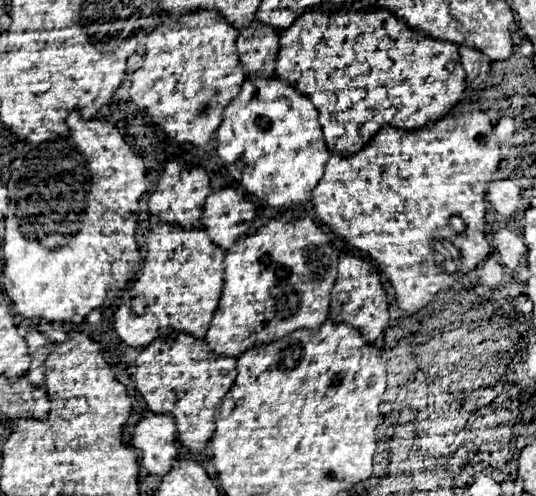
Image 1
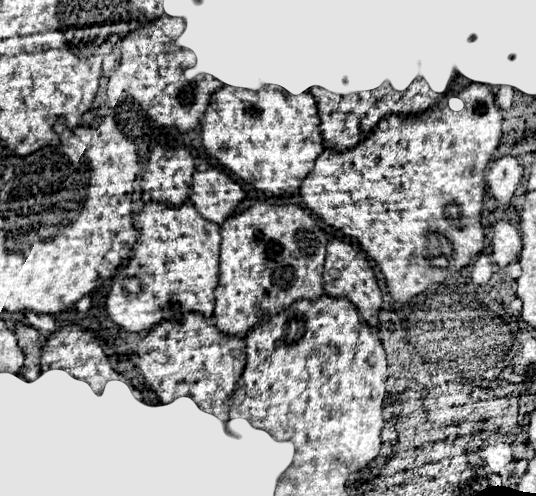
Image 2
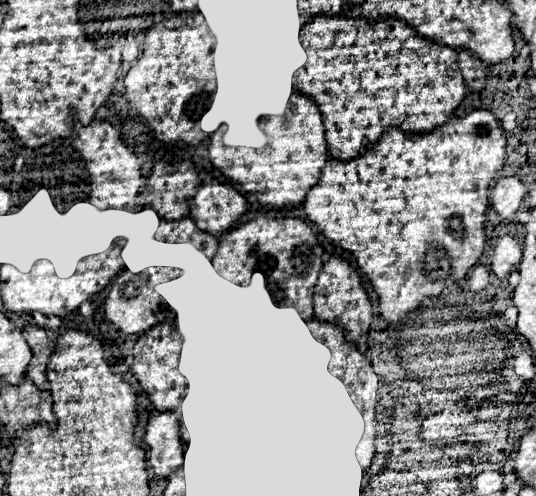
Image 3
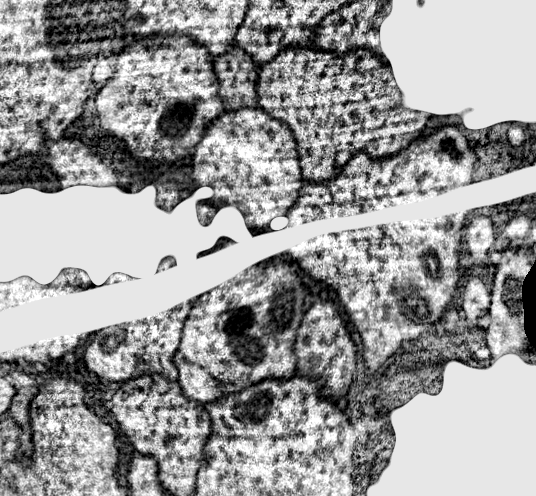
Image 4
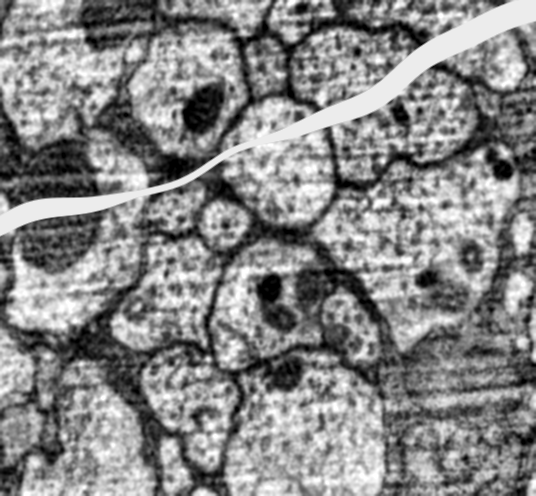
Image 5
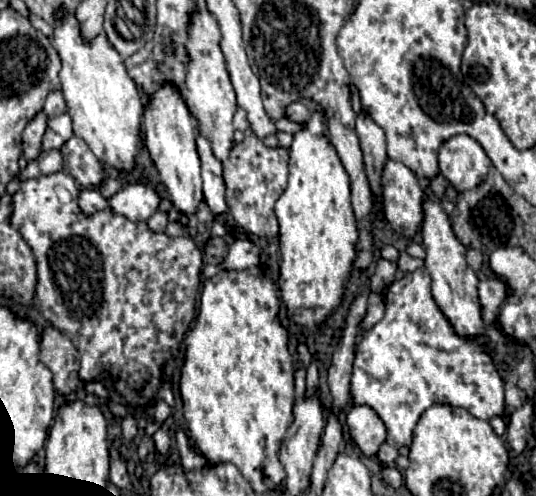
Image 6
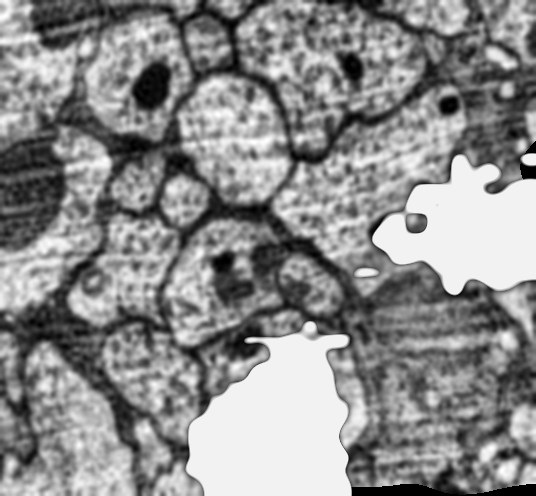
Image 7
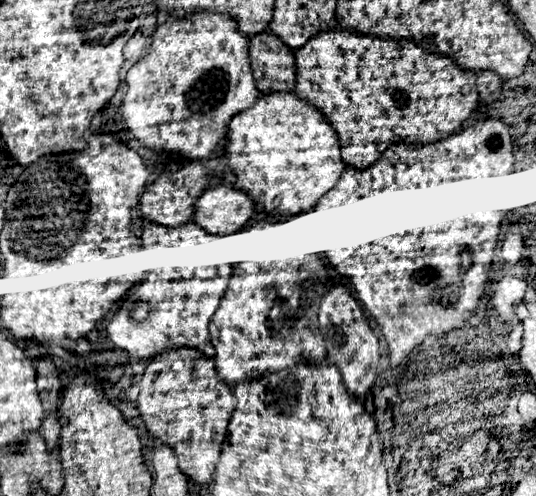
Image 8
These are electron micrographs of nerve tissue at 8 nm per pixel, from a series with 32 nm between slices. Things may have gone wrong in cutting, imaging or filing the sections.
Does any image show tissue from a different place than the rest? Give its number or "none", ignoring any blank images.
6

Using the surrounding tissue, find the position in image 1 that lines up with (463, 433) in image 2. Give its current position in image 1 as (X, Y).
(452, 469)

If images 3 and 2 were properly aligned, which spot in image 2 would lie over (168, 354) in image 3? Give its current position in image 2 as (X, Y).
(179, 354)

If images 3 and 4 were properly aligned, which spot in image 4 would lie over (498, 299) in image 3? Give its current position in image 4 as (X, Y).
(470, 338)

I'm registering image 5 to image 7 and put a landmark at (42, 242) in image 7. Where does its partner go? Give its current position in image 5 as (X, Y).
(82, 269)

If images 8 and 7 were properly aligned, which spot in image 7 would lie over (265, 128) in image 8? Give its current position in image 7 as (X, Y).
(211, 114)

